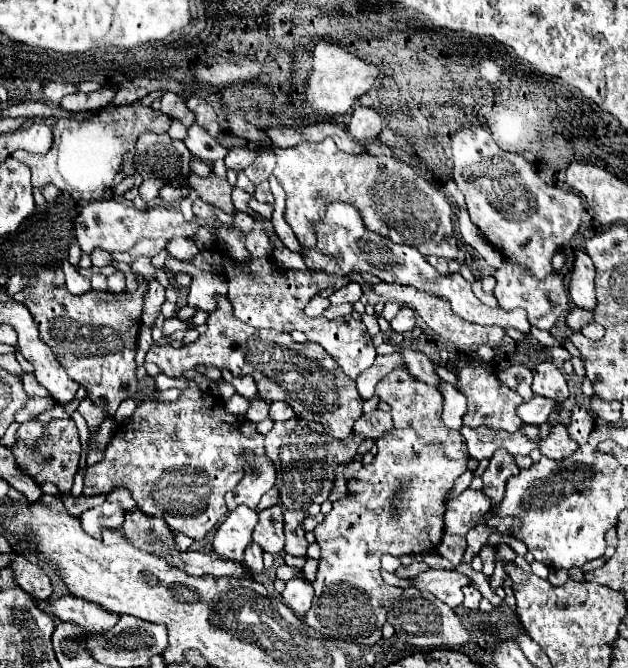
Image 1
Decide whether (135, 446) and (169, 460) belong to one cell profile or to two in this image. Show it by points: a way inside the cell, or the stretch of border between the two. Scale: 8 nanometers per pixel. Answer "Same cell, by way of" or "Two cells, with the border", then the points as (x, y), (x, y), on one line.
Same cell, by way of (140, 456)

